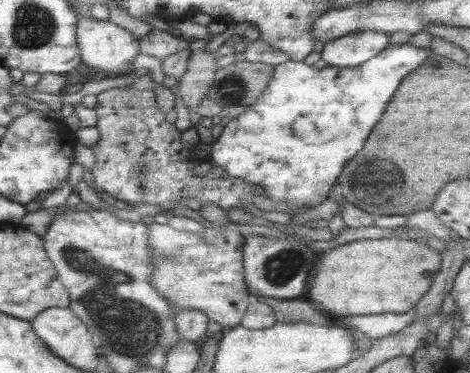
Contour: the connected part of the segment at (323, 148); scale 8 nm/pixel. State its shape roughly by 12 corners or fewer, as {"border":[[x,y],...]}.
{"border":[[431,49],[289,59],[208,159],[320,206]]}

